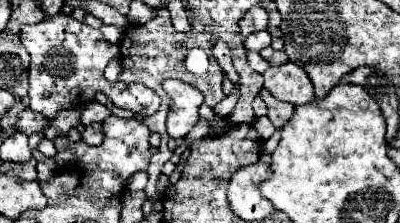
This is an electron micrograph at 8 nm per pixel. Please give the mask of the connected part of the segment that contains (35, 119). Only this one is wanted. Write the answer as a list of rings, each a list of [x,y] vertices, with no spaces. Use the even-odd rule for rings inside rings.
[[[28,107],[22,111],[20,119],[18,119],[18,129],[26,135],[32,135],[32,133],[44,133],[44,129],[48,127],[48,119],[36,111],[30,111]]]

